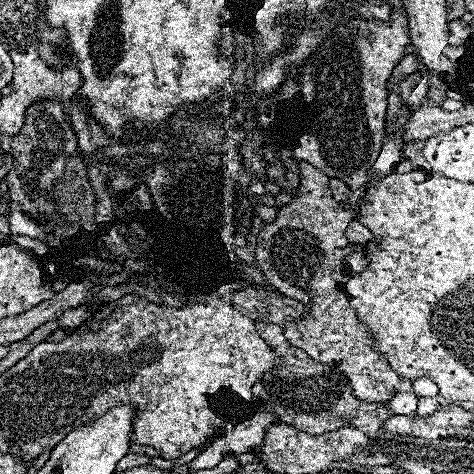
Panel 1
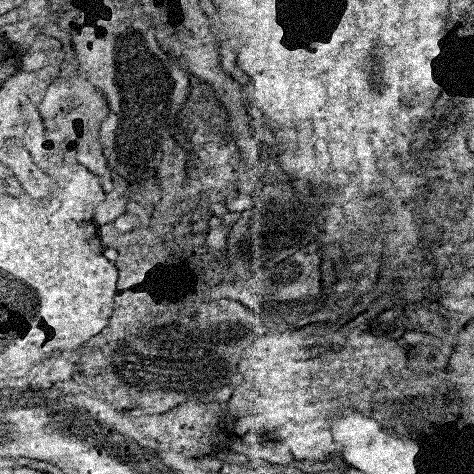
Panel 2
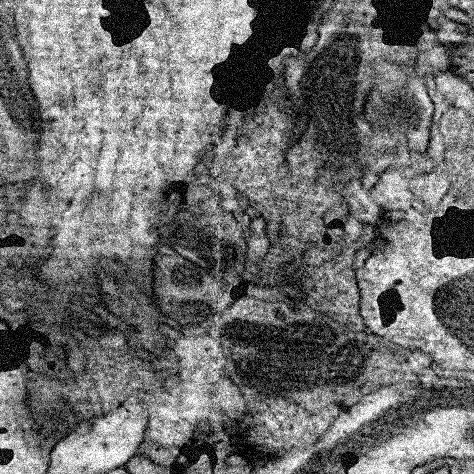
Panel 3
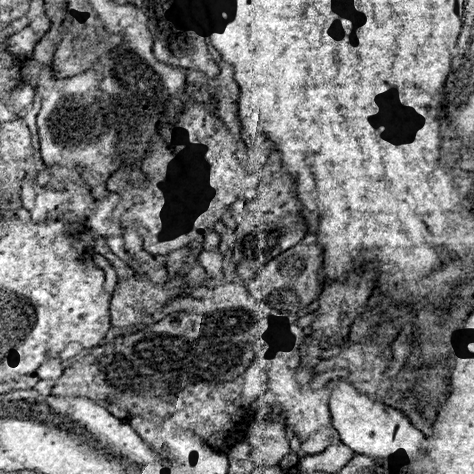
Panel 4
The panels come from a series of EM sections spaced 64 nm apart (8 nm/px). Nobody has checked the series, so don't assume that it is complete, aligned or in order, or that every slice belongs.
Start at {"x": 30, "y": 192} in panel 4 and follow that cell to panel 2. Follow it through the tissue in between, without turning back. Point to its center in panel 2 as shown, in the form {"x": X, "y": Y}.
{"x": 34, "y": 140}

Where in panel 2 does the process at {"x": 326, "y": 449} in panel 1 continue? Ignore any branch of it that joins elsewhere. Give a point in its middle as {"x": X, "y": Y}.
{"x": 196, "y": 430}

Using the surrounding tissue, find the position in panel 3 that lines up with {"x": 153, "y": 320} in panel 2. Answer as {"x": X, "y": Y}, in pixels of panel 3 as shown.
{"x": 320, "y": 320}

